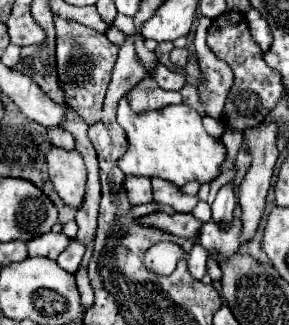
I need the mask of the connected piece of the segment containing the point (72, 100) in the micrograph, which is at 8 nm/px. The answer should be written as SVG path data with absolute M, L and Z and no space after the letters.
M54 16L56 24L56 68L58 82L64 92L66 104L78 112L78 116L86 124L100 122L102 102L106 96L106 88L110 84L110 74L118 56L118 46L112 44L106 34L100 34L88 26L76 24L74 20L66 20Z

